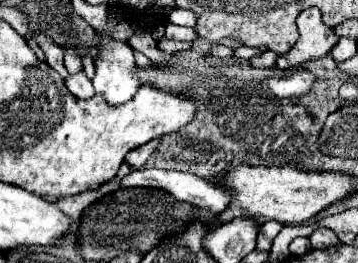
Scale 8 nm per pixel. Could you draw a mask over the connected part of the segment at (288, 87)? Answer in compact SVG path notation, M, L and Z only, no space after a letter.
M295 72L287 78L281 78L281 80L267 80L271 92L279 98L289 98L289 96L301 96L301 94L307 94L313 84L315 84L315 78L311 72Z

